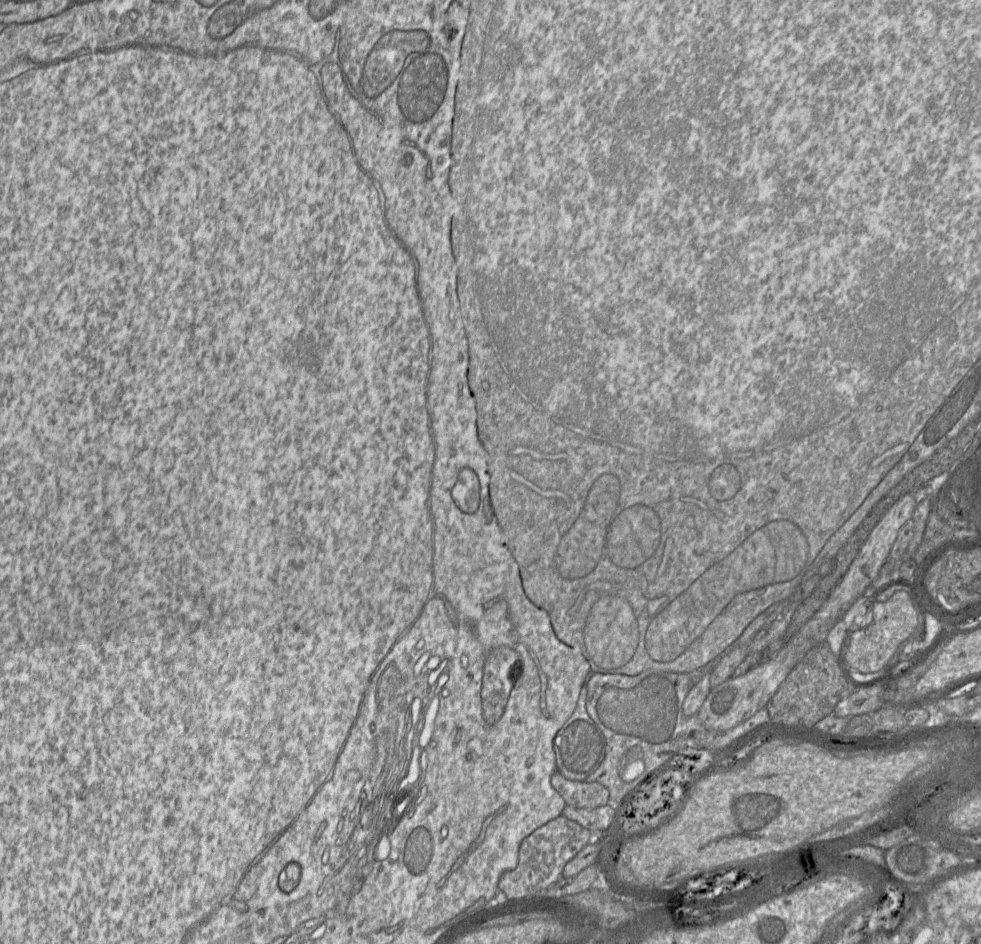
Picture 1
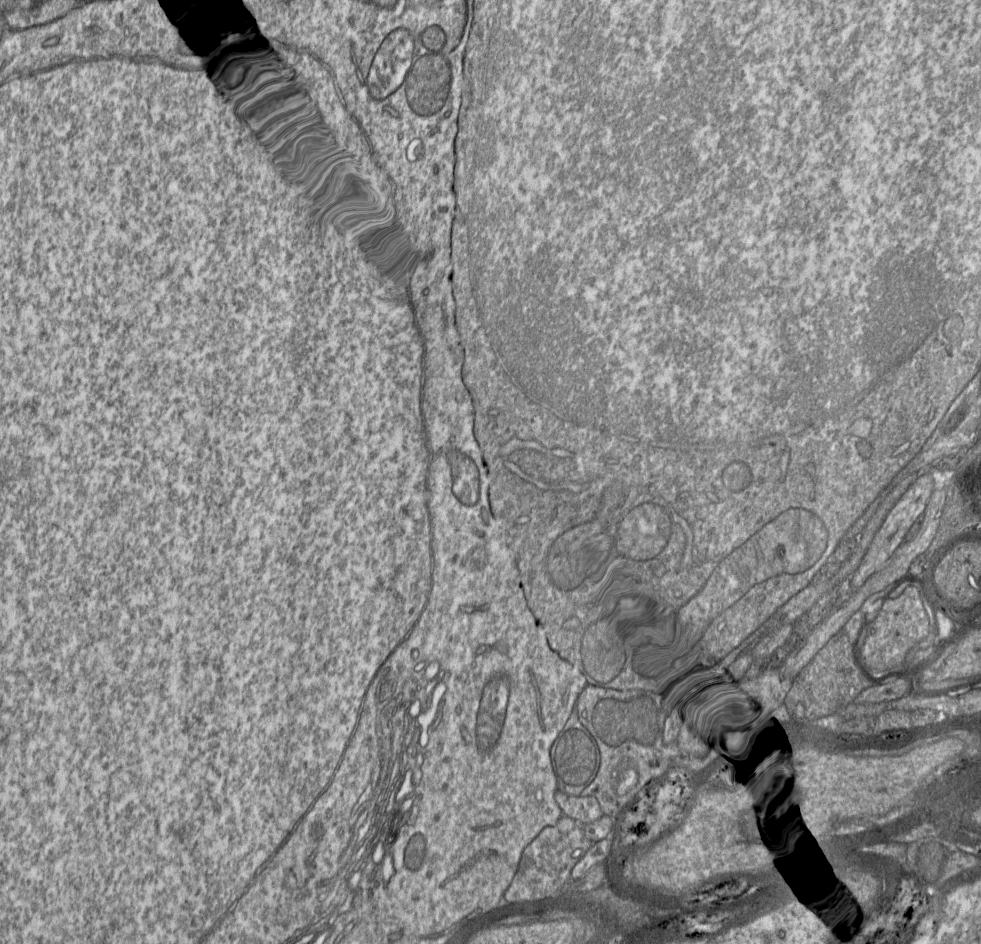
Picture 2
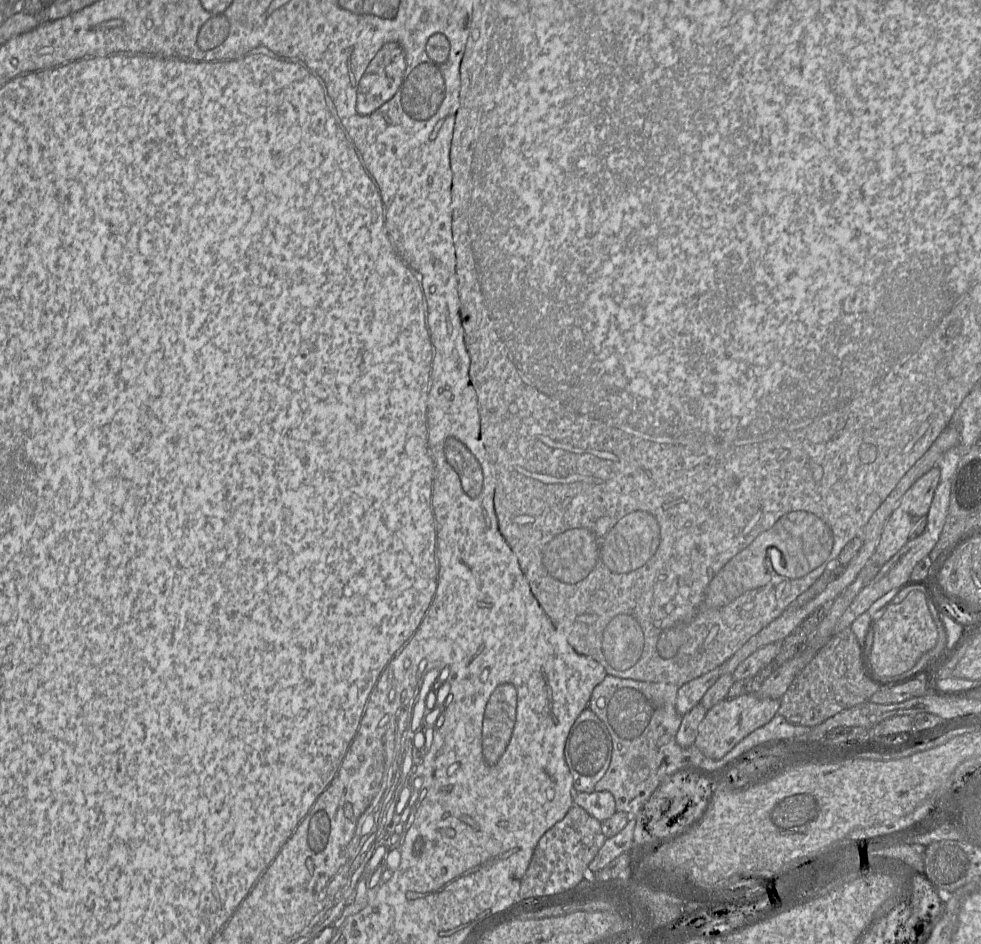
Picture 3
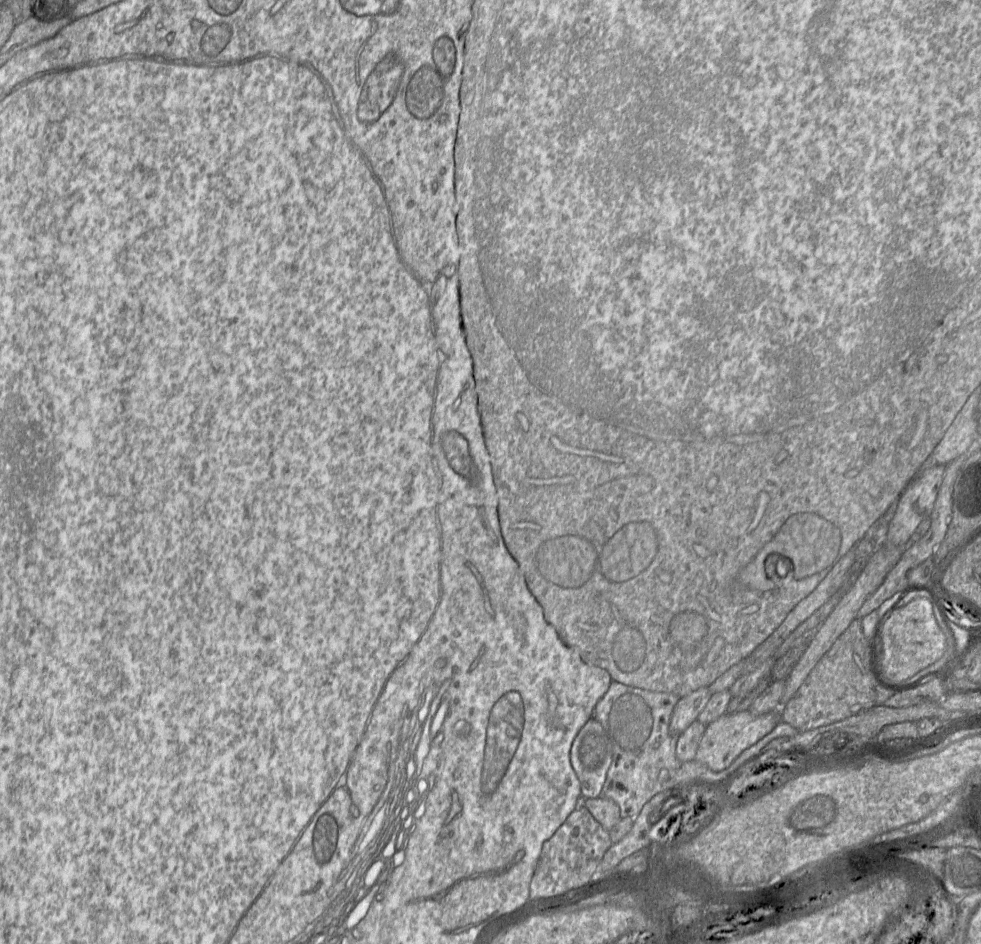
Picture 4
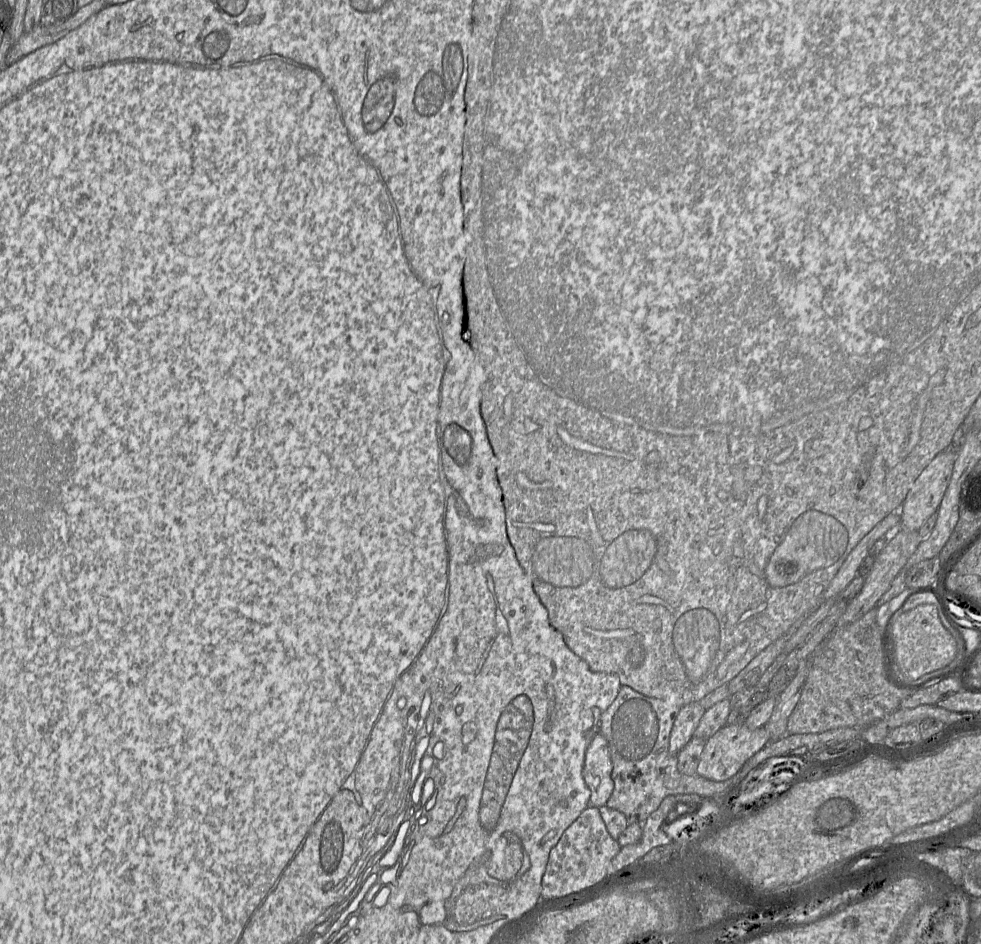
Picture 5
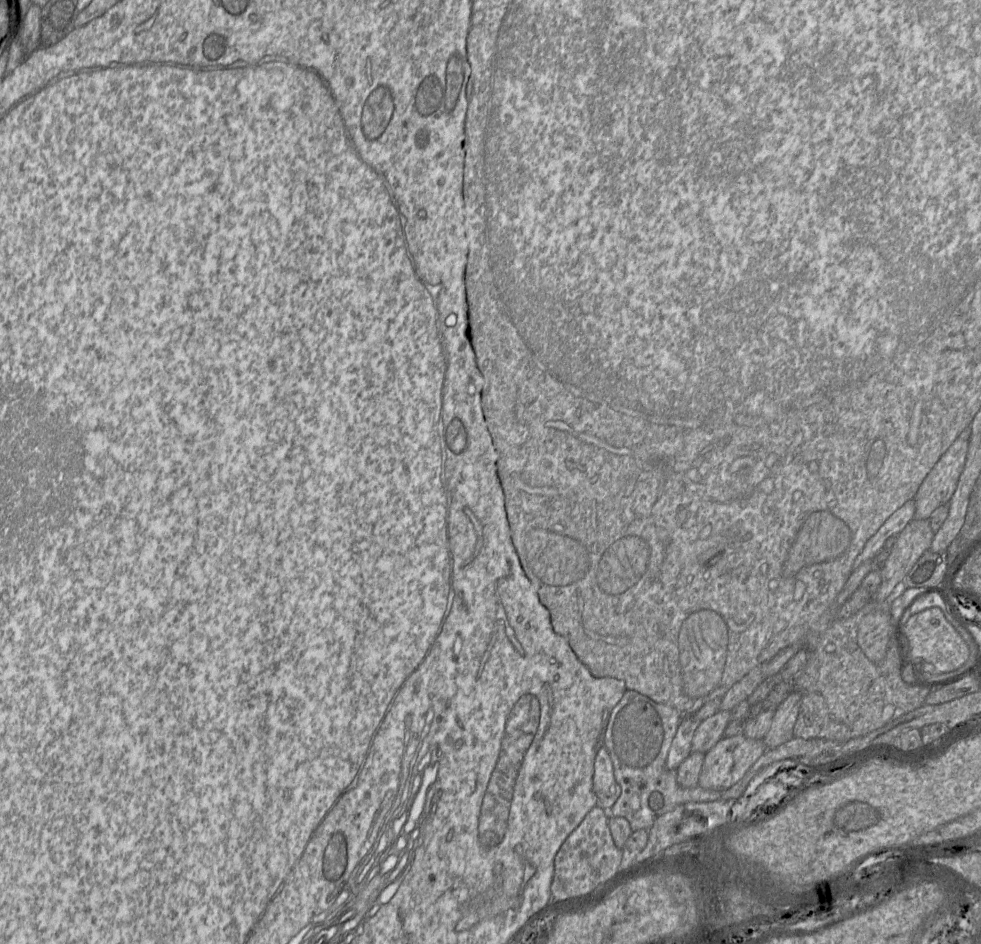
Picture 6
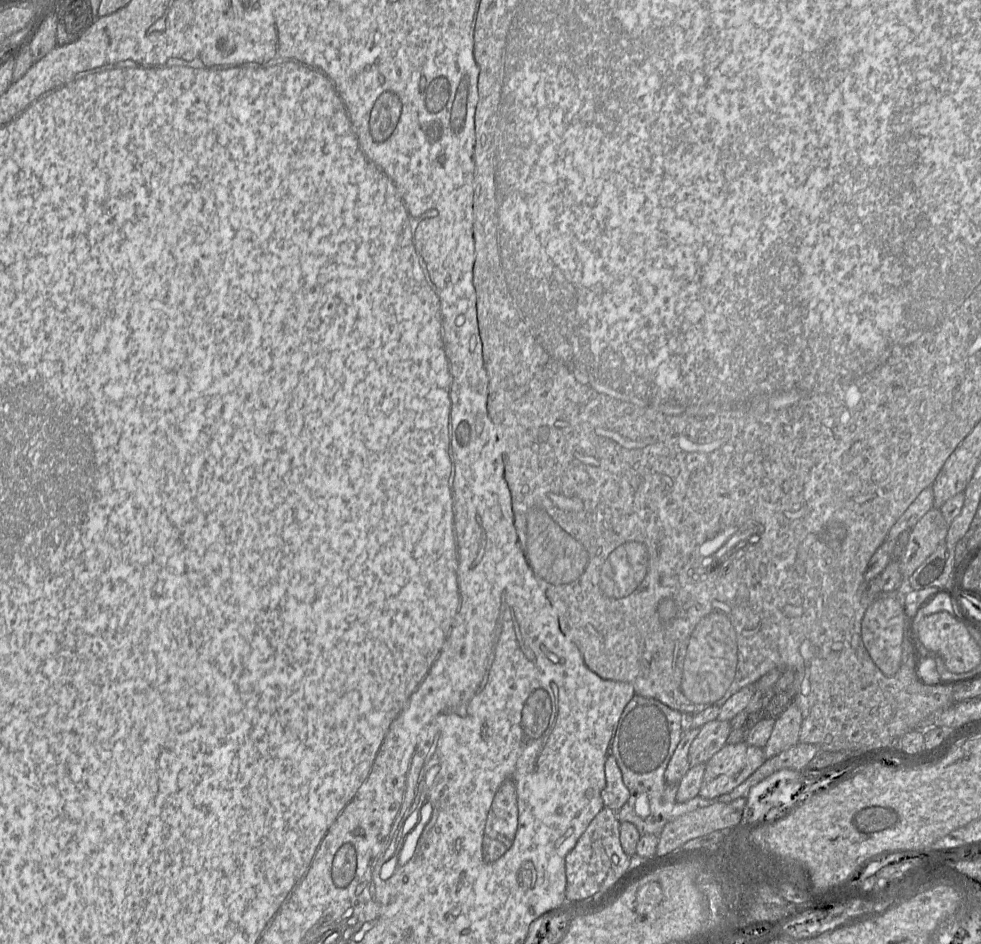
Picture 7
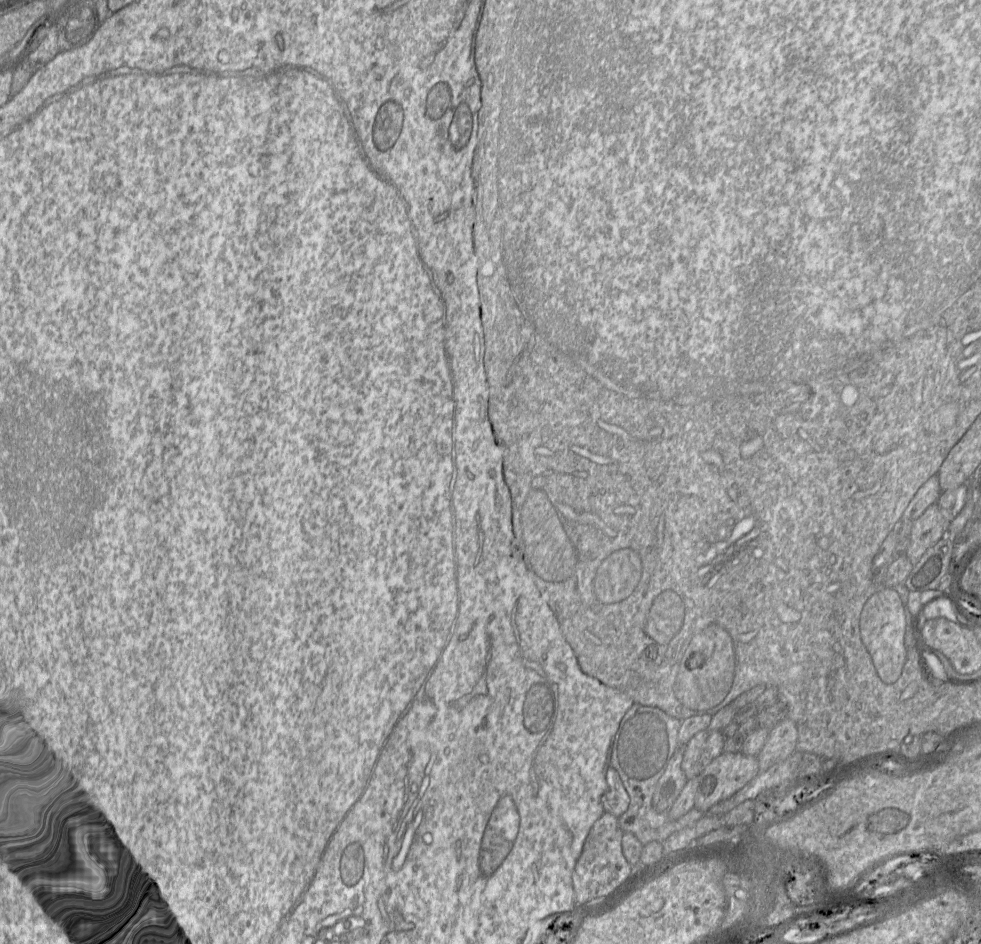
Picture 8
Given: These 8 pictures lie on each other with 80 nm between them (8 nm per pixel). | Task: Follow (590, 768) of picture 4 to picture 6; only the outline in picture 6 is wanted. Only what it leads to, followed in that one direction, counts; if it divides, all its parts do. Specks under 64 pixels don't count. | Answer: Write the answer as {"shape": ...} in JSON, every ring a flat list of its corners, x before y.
{"shape":[[604,746,596,753,593,769,593,791,597,798,596,806,610,810,620,795,620,786,613,773,611,757]]}

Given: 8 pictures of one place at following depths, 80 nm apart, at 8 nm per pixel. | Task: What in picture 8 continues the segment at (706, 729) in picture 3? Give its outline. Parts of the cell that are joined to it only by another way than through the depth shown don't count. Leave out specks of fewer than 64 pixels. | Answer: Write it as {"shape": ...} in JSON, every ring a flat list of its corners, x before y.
{"shape":[[723,751,699,774,694,808,708,812,712,806,743,788,759,772,756,756,742,751]]}

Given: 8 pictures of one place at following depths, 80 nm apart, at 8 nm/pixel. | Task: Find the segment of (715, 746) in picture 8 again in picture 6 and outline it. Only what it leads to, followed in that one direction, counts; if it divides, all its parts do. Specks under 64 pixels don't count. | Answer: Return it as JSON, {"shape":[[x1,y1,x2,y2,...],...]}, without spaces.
{"shape":[[719,710,712,716,702,720,697,727,692,743,691,752,708,752,721,738,731,720,731,711]]}

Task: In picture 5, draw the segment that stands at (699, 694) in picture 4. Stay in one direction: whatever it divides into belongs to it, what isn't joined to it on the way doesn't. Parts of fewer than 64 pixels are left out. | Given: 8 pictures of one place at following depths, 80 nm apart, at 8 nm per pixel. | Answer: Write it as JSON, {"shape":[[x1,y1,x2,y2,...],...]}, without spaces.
{"shape":[[699,701,682,706,670,734,669,752,677,755,692,738,705,709]]}

